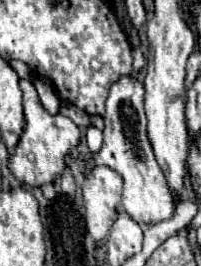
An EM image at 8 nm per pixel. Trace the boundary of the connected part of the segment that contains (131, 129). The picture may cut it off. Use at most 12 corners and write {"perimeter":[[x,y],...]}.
{"perimeter":[[111,85],[105,143],[93,161],[123,181],[137,223],[175,213],[175,197],[147,139],[144,86]]}

